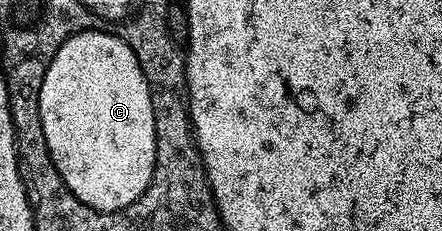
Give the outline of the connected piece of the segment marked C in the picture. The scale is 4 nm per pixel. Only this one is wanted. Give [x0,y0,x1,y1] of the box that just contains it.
[37,29,156,214]

